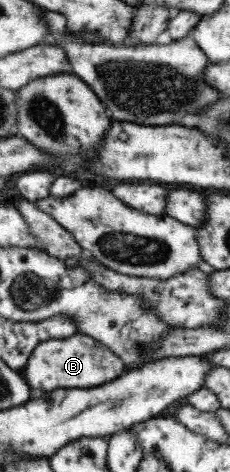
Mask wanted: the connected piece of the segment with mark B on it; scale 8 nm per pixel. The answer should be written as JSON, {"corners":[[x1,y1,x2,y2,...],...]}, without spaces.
{"corners":[[72,335,68,339,50,339,40,343,28,359,24,377,30,387,52,391,58,387,96,387,120,377,124,363,102,343,86,335]]}

